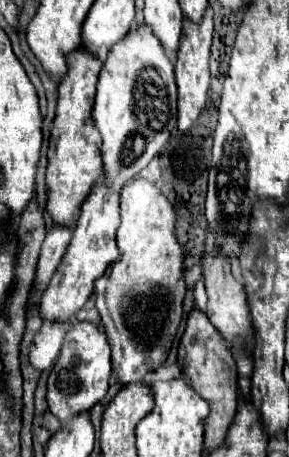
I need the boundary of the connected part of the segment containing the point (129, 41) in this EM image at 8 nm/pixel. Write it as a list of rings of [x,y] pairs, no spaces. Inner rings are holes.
[[[149,26],[133,28],[107,56],[97,82],[93,122],[101,134],[105,170],[101,180],[115,192],[119,192],[129,178],[137,176],[167,144],[177,126],[177,86],[173,62]]]

